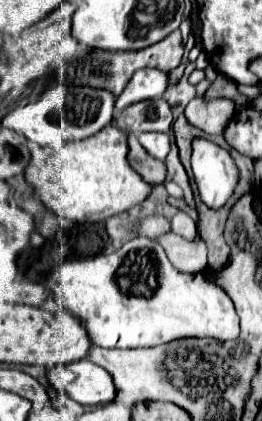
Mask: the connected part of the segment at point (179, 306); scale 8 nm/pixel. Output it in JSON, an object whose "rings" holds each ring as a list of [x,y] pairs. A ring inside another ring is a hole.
{"rings":[[[137,237],[111,255],[67,261],[51,275],[49,287],[59,309],[81,317],[99,347],[157,347],[189,337],[225,343],[239,337],[235,305],[225,289],[209,279],[209,271],[177,271],[165,249],[149,237]]]}

